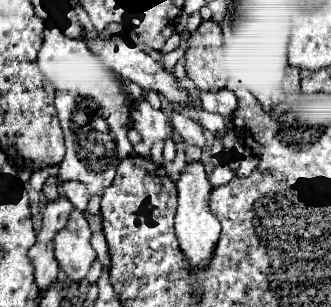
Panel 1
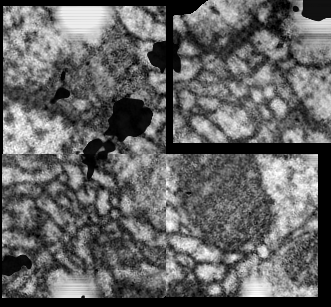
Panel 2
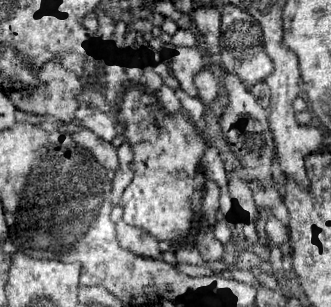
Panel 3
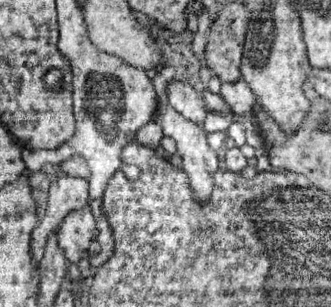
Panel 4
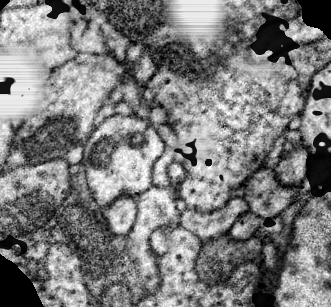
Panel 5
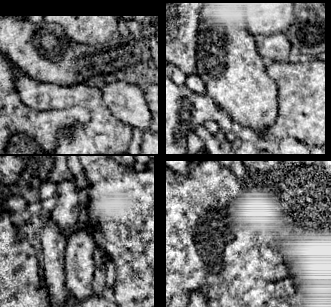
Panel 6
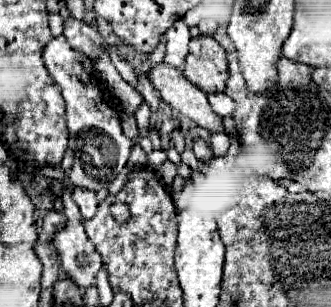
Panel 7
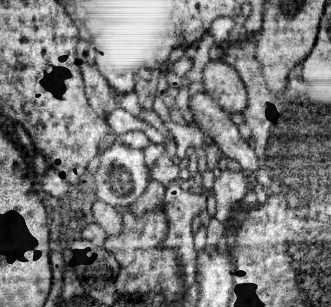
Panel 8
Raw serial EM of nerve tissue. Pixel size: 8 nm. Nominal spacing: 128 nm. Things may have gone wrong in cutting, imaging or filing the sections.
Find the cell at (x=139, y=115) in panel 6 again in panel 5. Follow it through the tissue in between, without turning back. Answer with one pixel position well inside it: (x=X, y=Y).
(x=120, y=215)

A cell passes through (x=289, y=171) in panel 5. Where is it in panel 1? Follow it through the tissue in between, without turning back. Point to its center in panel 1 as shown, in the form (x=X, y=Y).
(x=72, y=247)

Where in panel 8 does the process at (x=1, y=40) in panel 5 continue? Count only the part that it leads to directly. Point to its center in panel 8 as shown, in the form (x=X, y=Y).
(x=308, y=149)

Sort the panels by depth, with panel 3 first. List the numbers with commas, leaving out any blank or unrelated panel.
3, 2, 8, 7, 1, 4, 6, 5

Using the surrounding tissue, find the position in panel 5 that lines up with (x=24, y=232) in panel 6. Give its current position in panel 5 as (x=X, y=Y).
(x=292, y=220)

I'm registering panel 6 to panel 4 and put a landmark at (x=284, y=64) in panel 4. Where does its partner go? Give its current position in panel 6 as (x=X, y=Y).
(x=238, y=45)

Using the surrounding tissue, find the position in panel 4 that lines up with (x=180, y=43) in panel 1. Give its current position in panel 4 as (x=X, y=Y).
(x=199, y=38)

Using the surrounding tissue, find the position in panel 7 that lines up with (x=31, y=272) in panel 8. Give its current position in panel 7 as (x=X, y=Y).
(x=19, y=261)

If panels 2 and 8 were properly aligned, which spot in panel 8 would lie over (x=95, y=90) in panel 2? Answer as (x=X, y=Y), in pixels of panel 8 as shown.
(x=73, y=187)

